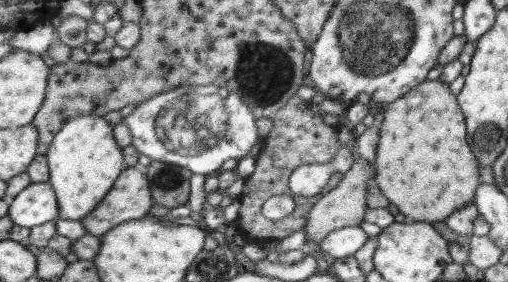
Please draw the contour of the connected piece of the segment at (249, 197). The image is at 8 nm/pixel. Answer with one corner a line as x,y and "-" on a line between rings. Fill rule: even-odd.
296,96
279,110
278,113
271,118
273,128
270,135
264,138
264,147
260,151
258,157
255,158
255,171
244,180
244,189
239,195
240,210
237,226
242,226
240,233
246,237
248,242
252,241
268,241
272,239
282,239
290,236
293,232
300,230
308,222
308,213
311,212
312,206
316,202
322,200
322,197
335,188
341,181
342,176
335,174
325,184
325,188
315,196
302,197
293,195
288,189
288,177
294,169
303,164
312,163
329,163
333,158
340,144
338,144
339,136
336,136
330,128
322,122
322,118
318,114
312,114
312,110
306,106
306,100
-
284,194
290,196
295,202
295,209
280,220
270,220
261,213
262,206
268,198

